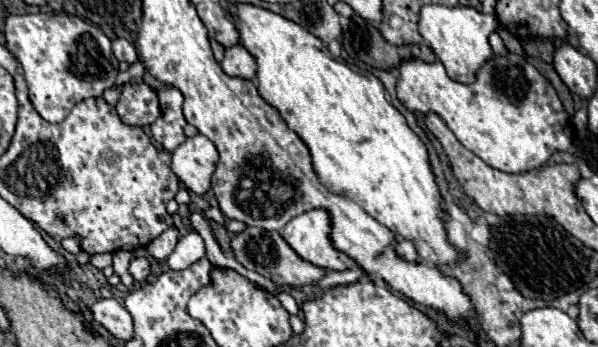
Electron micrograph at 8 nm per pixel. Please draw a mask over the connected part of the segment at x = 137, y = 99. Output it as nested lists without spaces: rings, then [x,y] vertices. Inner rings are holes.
[[[126,83],[116,103],[122,123],[132,127],[152,125],[160,117],[158,93],[146,83]]]

